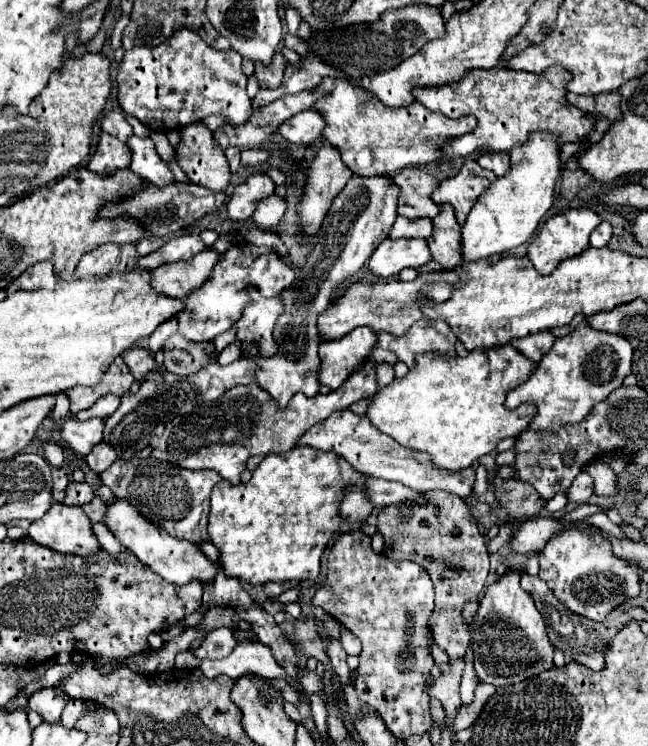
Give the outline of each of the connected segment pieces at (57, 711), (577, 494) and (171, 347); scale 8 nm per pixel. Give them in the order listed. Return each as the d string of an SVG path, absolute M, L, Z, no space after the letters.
M44 688L28 698L28 708L38 712L46 722L56 722L68 702L68 694L60 688Z
M580 472L580 476L568 488L566 498L568 498L568 502L574 502L574 504L586 504L592 494L594 494L592 492L592 478L586 472Z
M176 334L174 340L168 340L164 346L164 366L168 372L178 376L196 374L204 366L210 364L210 356L214 354L214 344L190 344L184 336Z

